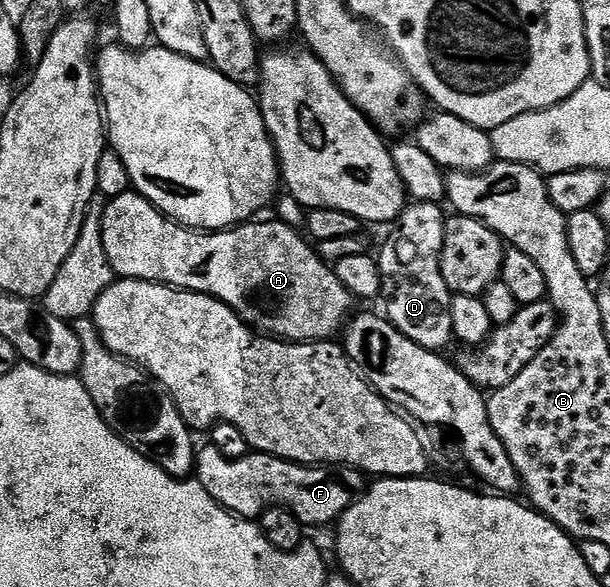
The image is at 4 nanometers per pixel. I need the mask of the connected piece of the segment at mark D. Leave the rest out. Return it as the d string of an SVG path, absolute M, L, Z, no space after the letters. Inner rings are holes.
M413 202L410 203L410 208L405 208L401 212L401 217L398 218L398 228L390 234L385 240L385 245L381 248L381 256L379 255L379 263L381 266L381 294L380 299L385 300L384 315L387 317L390 324L395 325L405 337L411 342L415 342L421 348L430 350L445 350L448 346L449 340L454 339L453 334L453 313L451 311L451 296L447 282L443 282L443 274L441 273L441 247L443 246L443 234L445 233L445 221L447 219L446 213L441 213L443 210L441 204L432 204L431 202Z

